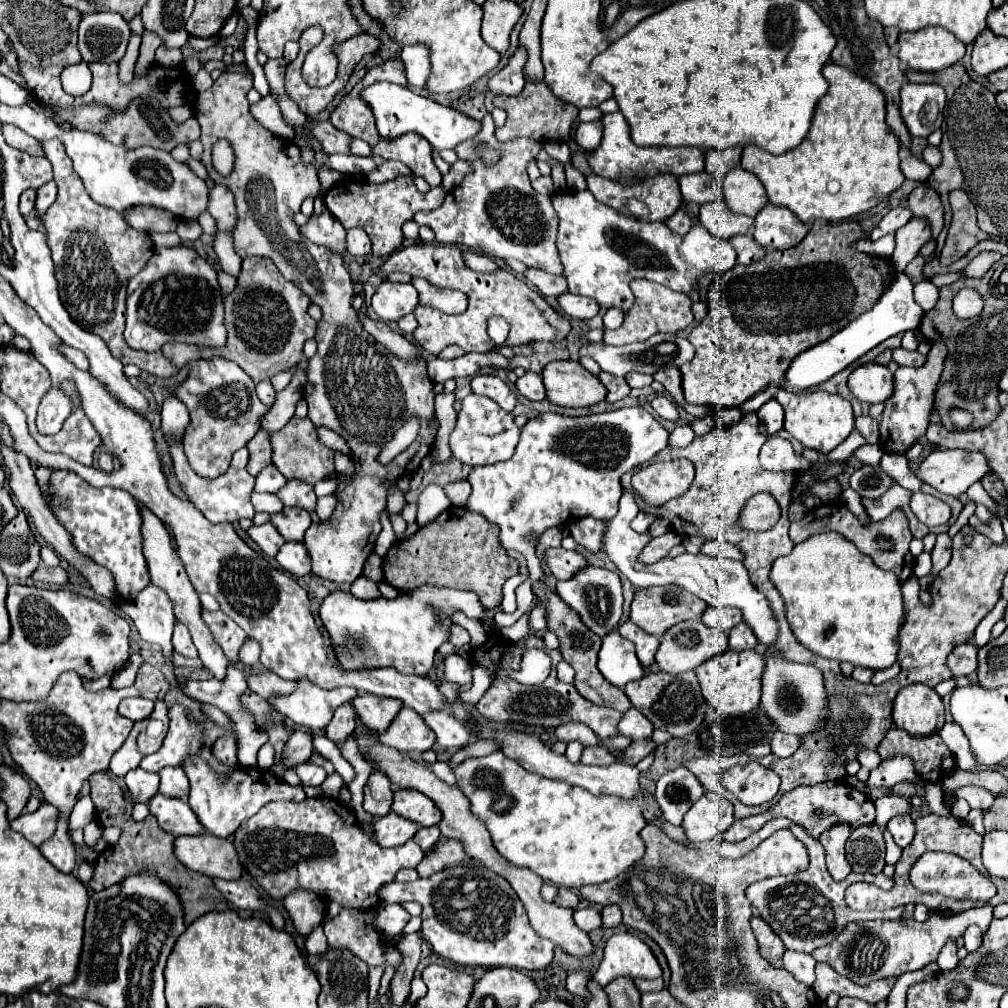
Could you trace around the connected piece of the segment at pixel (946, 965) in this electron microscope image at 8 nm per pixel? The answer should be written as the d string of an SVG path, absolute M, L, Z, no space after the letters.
M946 942L946 946L942 948L940 956L938 956L938 966L948 972L954 970L958 966L958 956L956 956L956 942Z

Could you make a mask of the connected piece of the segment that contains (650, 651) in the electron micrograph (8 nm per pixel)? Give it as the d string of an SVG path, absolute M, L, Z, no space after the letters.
M624 622L624 624L618 628L618 632L620 632L624 638L628 638L630 642L636 644L636 656L638 656L638 660L640 660L640 664L642 664L644 668L648 668L650 664L654 664L654 654L656 654L656 650L658 650L658 642L660 642L656 636L646 634L646 632L640 630L638 626L634 626L632 622Z

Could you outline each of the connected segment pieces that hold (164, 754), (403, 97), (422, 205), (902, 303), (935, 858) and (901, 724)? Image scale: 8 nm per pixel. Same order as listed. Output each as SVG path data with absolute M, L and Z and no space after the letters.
M172 706L168 710L170 730L164 738L162 748L156 754L150 754L142 760L140 768L148 772L158 772L164 766L184 766L184 762L198 754L202 746L202 730L196 722L186 718L184 706Z
M376 82L362 90L362 98L372 106L372 112L376 116L378 132L384 140L396 140L396 136L404 136L408 132L416 132L424 136L438 152L446 148L456 148L468 138L474 138L480 132L480 122L462 114L456 108L444 106L434 102L432 98L420 96L412 92L410 88L390 84L390 82Z
M412 176L396 178L382 184L370 184L366 180L340 180L334 188L330 188L324 196L324 204L330 210L330 214L340 220L344 228L360 226L372 240L374 256L382 258L390 252L396 252L402 246L402 224L412 220L418 210L434 210L444 202L446 190L442 186L430 188L426 194L422 194L414 182Z
M898 272L896 278L892 280L892 284L888 284L884 294L880 296L880 300L872 306L872 310L864 312L860 318L852 320L840 332L836 332L828 340L816 344L814 348L804 350L802 354L798 354L792 360L792 366L784 374L786 388L804 390L804 388L810 388L810 386L830 380L834 374L842 372L846 366L850 366L854 360L858 360L862 354L866 354L868 350L872 350L874 346L878 346L886 338L906 332L906 330L916 330L922 322L922 316L924 316L924 310L916 304L914 296L912 296L910 278L904 272Z
M926 852L924 856L920 856L920 860L916 860L916 864L910 870L910 880L914 888L920 892L936 892L956 900L986 902L996 894L996 886L992 884L992 880L982 876L972 864L968 864L968 860L944 852Z
M912 684L898 692L892 710L894 724L912 736L936 734L944 724L942 698L934 688Z

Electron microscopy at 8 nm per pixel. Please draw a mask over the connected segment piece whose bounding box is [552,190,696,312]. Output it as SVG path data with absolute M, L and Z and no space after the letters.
M590 190L554 194L552 202L560 218L558 254L572 294L582 294L594 298L600 306L626 312L632 308L632 302L636 302L630 290L634 278L646 278L684 294L692 292L696 276L678 254L682 238L668 230L664 222L640 222L622 216L598 202Z

